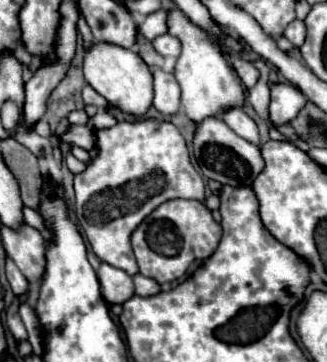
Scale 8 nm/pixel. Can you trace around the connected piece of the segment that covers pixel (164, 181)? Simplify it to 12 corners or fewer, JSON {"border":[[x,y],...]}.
{"border":[[167,121],[97,131],[75,175],[93,253],[127,275],[137,225],[161,203],[205,199]]}

